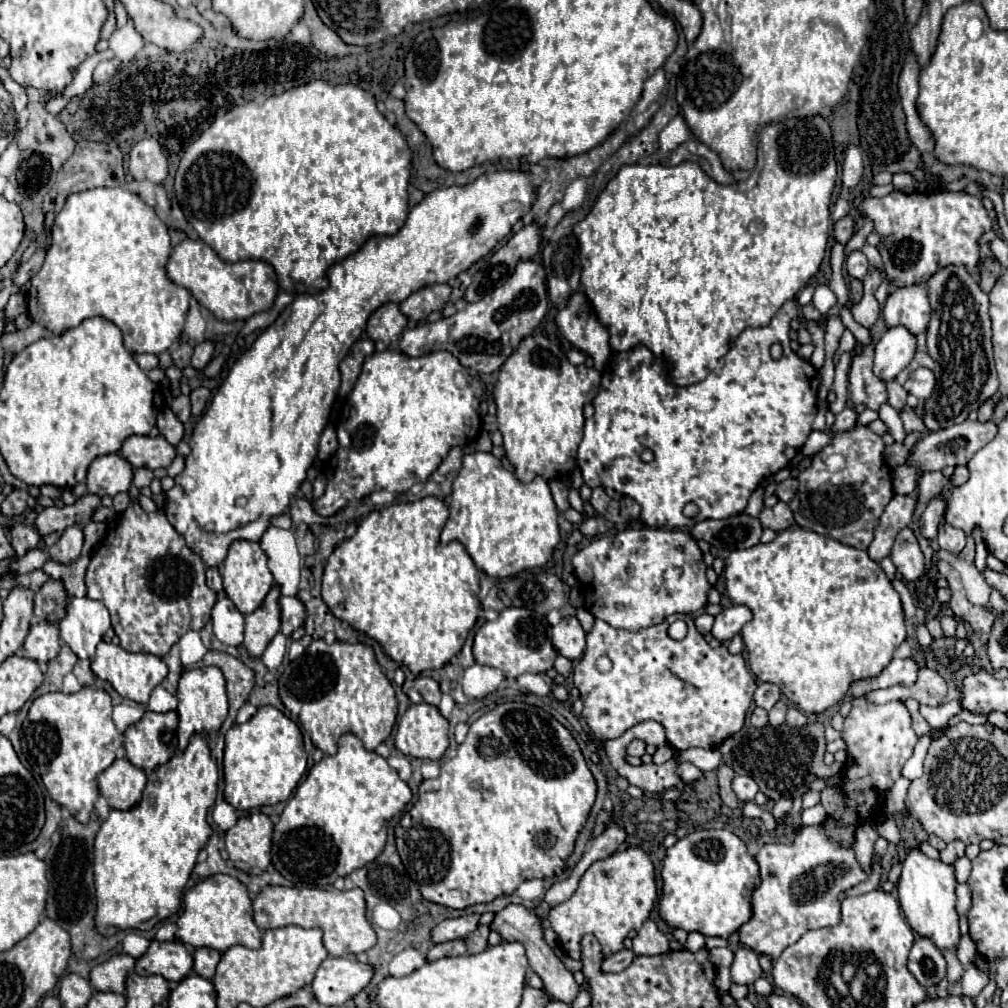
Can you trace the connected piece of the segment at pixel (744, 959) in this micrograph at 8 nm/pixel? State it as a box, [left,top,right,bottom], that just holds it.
[731,946,763,986]

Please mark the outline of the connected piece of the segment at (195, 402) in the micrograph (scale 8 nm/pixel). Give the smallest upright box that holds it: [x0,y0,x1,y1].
[191,388,212,416]

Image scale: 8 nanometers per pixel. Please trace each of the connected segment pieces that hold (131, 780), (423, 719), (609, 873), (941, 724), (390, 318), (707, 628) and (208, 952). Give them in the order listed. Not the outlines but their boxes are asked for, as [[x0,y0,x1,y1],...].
[[99,758,145,810],[394,704,449,760],[547,846,657,958],[921,700,963,730],[367,302,409,346],[695,614,713,634],[193,948,221,978]]

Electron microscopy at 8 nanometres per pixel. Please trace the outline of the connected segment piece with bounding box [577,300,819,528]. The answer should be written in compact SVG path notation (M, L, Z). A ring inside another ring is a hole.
M787 300L777 310L771 324L743 330L733 340L721 364L705 380L691 386L673 384L669 362L655 356L645 346L635 346L627 352L613 352L607 368L601 372L601 388L593 398L597 414L585 422L581 454L577 454L585 484L597 488L601 482L601 486L619 492L619 476L625 476L627 482L623 486L623 494L641 506L639 520L657 528L689 528L707 518L721 520L741 514L759 482L777 474L781 468L787 468L813 430L811 424L817 410L819 374L790 348L790 324L797 316L797 302ZM773 342L783 346L783 356L777 362L769 354ZM643 448L653 450L653 462L641 460ZM687 502L695 502L699 506L699 514L695 518L685 518L681 514Z

